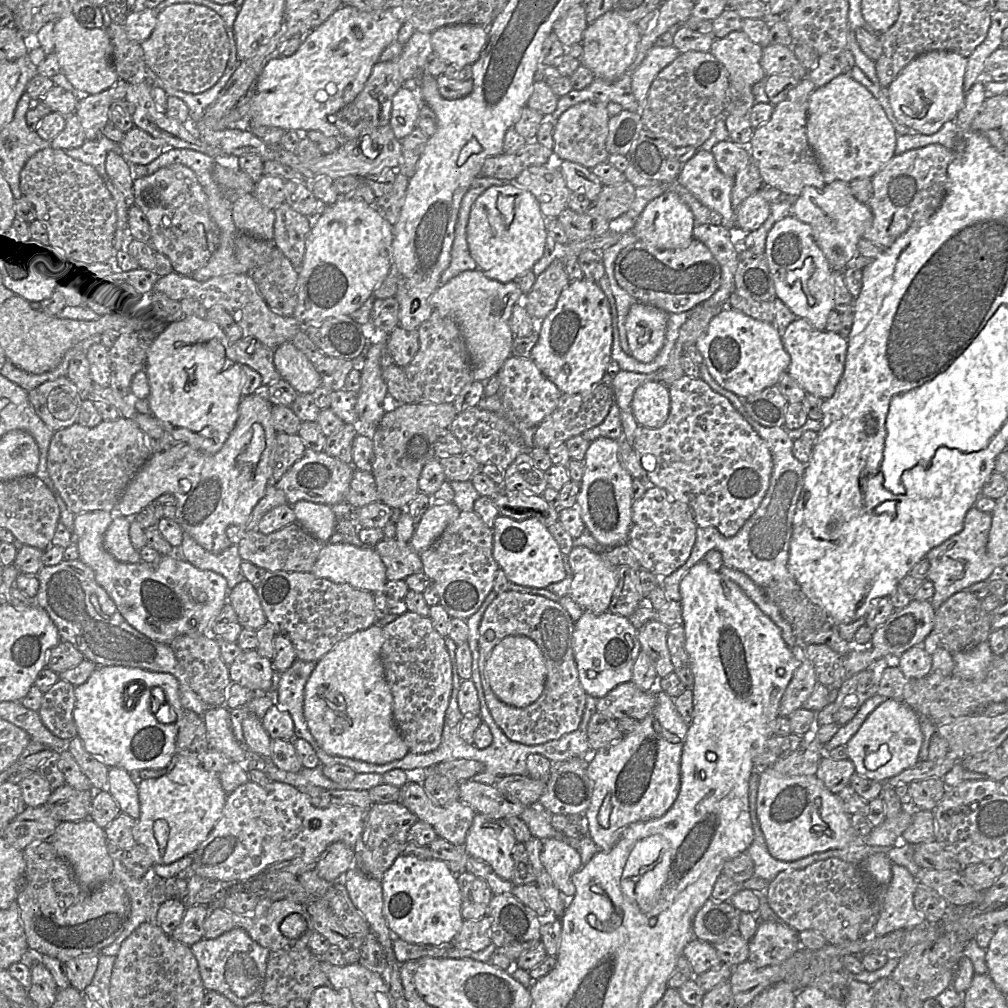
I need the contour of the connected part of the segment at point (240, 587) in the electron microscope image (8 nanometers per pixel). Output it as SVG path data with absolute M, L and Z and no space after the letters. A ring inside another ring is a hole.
M246 579L229 590L227 603L233 607L243 628L257 632L268 622L256 588Z

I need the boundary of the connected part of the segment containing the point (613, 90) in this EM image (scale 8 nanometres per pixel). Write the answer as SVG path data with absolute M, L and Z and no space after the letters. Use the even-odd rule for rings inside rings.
M623 74L614 81L607 81L595 77L593 82L582 90L571 90L566 95L558 98L555 111L544 115L544 120L554 123L559 116L570 107L585 101L608 104L618 103L623 109L638 112L639 105L631 88L632 76Z

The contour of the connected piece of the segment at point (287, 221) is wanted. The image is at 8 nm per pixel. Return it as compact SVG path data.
M282 203L274 210L272 242L298 269L305 253L305 241L310 232L308 217L296 212L288 204Z

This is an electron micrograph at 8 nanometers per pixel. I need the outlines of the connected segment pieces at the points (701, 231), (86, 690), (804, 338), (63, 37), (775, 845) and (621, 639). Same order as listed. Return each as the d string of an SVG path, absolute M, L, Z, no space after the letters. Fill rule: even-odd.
M710 223L695 225L693 229L693 238L702 242L711 251L721 268L720 286L710 298L697 306L721 307L723 305L728 305L728 299L735 290L734 274L737 269L737 259L740 253L731 241L730 231L723 225L713 225Z
M97 666L85 683L75 687L75 698L73 718L77 736L85 749L109 768L118 767L127 772L162 769L172 761L178 726L176 722L162 722L158 711L169 705L181 718L184 707L179 682L172 674L134 667ZM132 684L138 684L142 690L133 703L127 704L127 688Z
M797 318L781 337L784 349L790 356L787 373L809 394L823 400L830 398L845 369L848 341L837 332L817 330L806 319Z
M71 14L56 20L53 30L54 53L58 59L60 72L76 91L97 94L110 88L119 79L112 62L111 40L105 27L86 28Z
M771 768L760 771L756 814L770 855L781 861L792 862L828 850L844 849L850 845L883 846L891 848L901 840L912 821L913 808L905 807L896 817L874 827L867 836L853 833L850 814L836 794L829 791L815 775L784 776ZM816 806L826 828L819 833L812 830L811 811Z
M584 611L575 622L572 642L574 659L579 681L588 696L602 698L618 685L631 681L632 668L641 651L637 631L627 617L609 611L599 615ZM589 669L597 673L595 678L587 677Z

